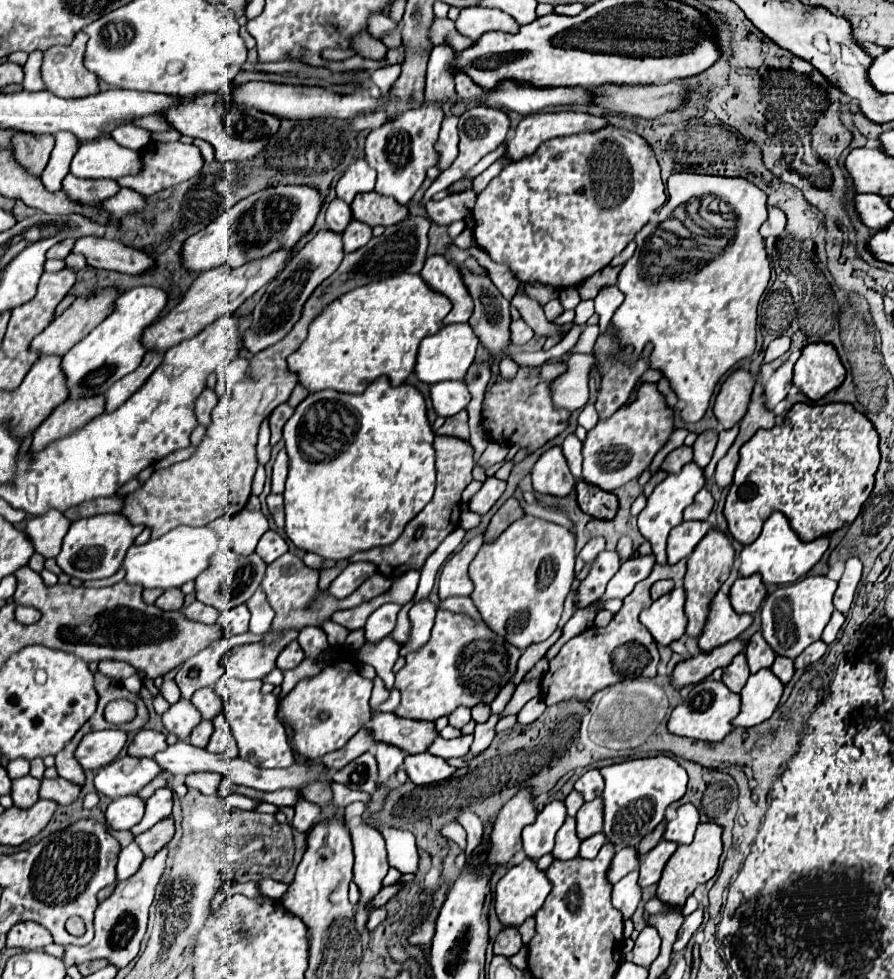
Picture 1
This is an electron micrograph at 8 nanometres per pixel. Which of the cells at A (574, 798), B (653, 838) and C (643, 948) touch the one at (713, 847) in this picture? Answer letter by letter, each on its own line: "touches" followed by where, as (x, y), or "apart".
A: apart
B: apart
C: apart

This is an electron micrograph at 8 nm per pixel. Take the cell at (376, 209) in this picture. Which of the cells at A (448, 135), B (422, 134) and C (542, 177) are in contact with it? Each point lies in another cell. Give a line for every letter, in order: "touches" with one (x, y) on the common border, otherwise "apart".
A: apart
B: touches (389, 196)
C: apart

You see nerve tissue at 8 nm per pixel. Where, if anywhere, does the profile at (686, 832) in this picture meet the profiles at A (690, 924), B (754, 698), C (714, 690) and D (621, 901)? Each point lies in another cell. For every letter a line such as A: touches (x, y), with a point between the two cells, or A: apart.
A: apart
B: apart
C: apart
D: apart

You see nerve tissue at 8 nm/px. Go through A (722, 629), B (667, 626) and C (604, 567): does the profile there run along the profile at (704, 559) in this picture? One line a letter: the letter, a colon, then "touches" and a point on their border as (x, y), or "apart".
A: touches (708, 614)
B: touches (684, 610)
C: apart

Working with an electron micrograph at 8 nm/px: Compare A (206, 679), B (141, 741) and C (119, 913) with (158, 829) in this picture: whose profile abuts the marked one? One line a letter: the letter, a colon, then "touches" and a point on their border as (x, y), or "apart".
A: apart
B: apart
C: touches (156, 851)

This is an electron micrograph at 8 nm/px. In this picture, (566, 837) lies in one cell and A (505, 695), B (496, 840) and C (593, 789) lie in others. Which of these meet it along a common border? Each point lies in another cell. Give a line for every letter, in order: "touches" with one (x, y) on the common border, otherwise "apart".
A: apart
B: apart
C: apart

